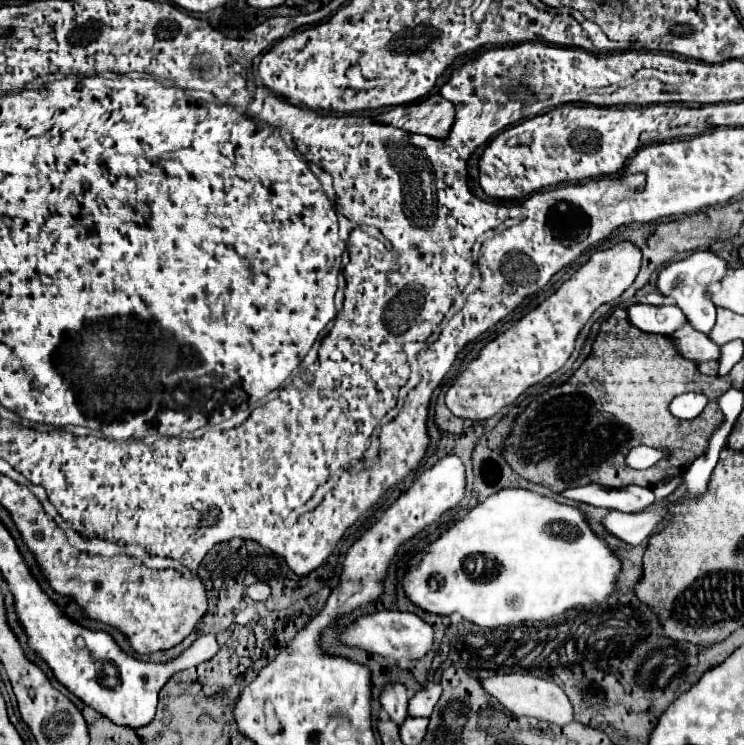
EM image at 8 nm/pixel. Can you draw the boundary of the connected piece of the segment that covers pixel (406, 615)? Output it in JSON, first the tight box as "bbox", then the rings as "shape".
{"bbox":[339,610,433,662],"shape":[[[377,610],[373,614],[363,614],[355,622],[351,622],[339,636],[339,642],[349,648],[365,650],[369,654],[387,656],[395,662],[409,662],[409,660],[419,660],[429,652],[433,644],[433,628],[411,612]]]}

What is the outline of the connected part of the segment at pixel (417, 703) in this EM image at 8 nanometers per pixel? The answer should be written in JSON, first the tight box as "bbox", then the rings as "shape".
{"bbox":[409,684,441,716],"shape":[[[439,684],[425,686],[417,694],[413,694],[413,698],[409,700],[409,714],[411,716],[431,716],[439,696],[441,696],[441,686]]]}

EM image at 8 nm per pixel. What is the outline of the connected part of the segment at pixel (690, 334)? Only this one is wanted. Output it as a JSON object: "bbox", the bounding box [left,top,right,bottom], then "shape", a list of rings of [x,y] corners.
{"bbox":[671,322,721,364],"shape":[[[685,322],[679,332],[671,334],[671,340],[675,344],[675,350],[683,356],[683,358],[691,358],[691,362],[699,364],[699,362],[707,362],[707,360],[715,360],[719,362],[721,358],[721,350],[719,346],[715,346],[707,334],[691,328],[689,322]]]}

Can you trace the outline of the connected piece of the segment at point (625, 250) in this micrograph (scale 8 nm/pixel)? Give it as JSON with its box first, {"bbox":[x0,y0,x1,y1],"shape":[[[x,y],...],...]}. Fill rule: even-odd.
{"bbox":[445,242,641,420],"shape":[[[619,242],[607,250],[595,252],[569,280],[565,280],[561,284],[561,288],[551,294],[549,298],[545,298],[541,304],[537,304],[531,312],[527,312],[519,322],[515,322],[509,330],[505,330],[503,334],[499,334],[495,340],[491,340],[479,354],[477,358],[473,358],[469,362],[469,366],[455,378],[453,386],[447,390],[445,394],[445,404],[447,408],[459,416],[459,418],[469,418],[469,420],[487,420],[493,414],[497,414],[501,408],[511,406],[519,394],[523,394],[529,386],[541,382],[543,378],[551,376],[553,372],[557,372],[567,358],[573,352],[575,346],[575,338],[581,332],[581,328],[585,326],[585,322],[591,318],[591,314],[601,306],[607,304],[615,298],[619,298],[637,278],[639,268],[641,268],[641,248],[635,242]]]}

